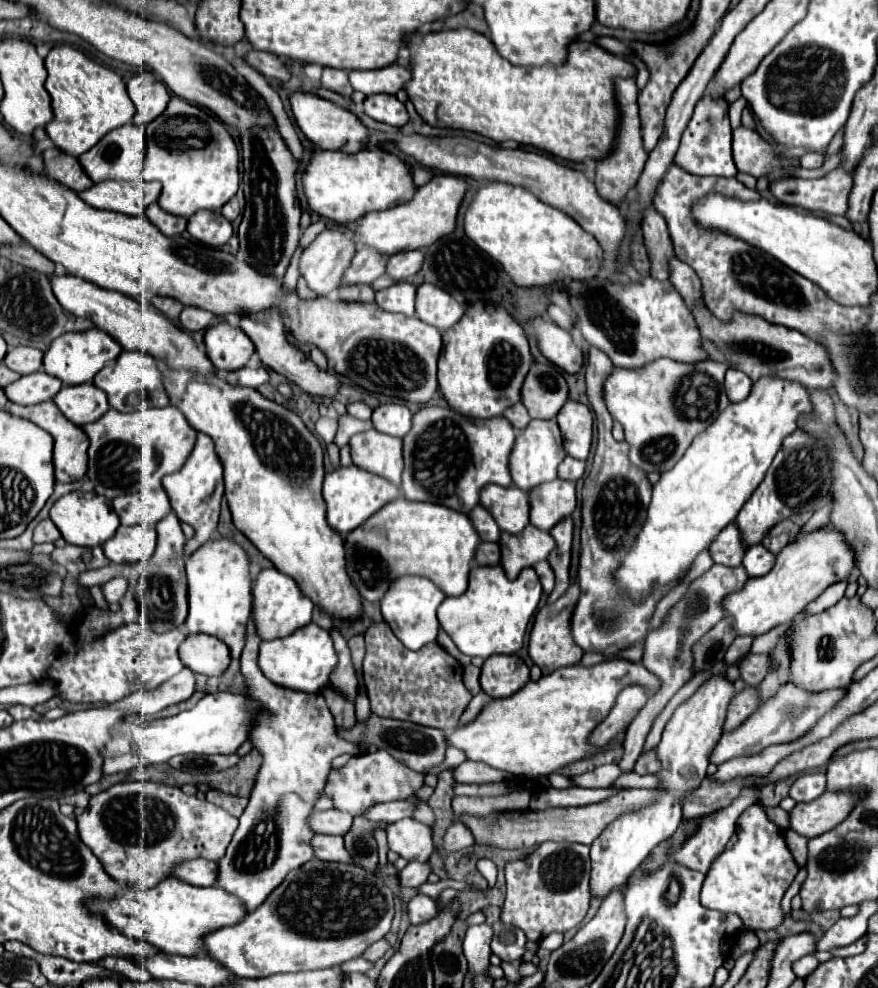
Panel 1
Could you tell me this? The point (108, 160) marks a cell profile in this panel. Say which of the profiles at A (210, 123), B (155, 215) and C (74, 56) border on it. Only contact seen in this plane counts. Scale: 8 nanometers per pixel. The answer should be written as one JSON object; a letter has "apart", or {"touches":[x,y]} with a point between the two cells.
{"A":{"touches":[145,149]},"B":"apart","C":{"touches":[103,136]}}

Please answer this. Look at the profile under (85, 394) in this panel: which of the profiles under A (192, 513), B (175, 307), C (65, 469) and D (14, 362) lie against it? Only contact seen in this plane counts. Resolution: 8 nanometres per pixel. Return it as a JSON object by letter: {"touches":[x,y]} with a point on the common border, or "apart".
{"A":"apart","B":"apart","C":{"touches":[64,414]},"D":"apart"}

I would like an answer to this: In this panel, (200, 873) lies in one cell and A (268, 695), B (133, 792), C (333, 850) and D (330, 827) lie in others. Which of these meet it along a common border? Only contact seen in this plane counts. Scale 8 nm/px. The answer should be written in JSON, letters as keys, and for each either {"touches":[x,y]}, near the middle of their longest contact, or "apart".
{"A":{"touches":[217,873]},"B":{"touches":[192,859]},"C":"apart","D":"apart"}

